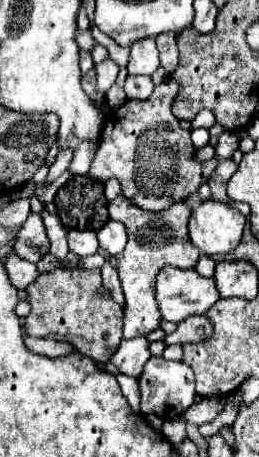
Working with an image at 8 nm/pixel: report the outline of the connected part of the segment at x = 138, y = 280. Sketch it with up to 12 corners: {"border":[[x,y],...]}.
{"border":[[120,194],[110,218],[128,232],[116,256],[124,338],[160,328],[156,274],[194,268],[190,206],[142,210]]}

